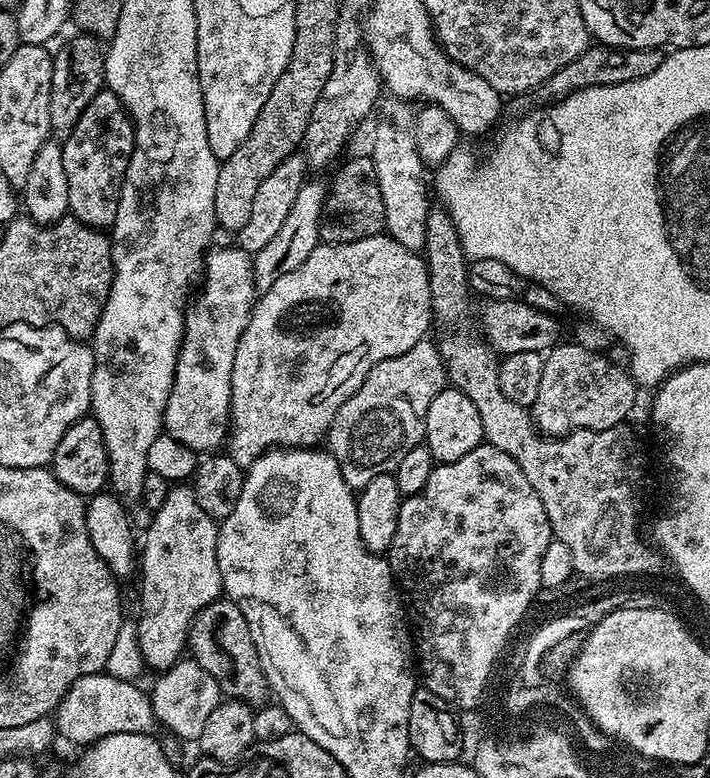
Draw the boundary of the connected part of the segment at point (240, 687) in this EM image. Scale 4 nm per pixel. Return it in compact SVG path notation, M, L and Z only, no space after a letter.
M215 600L197 614L188 631L187 647L191 659L196 660L198 666L214 678L227 699L240 700L251 706L259 706L269 699L268 679L262 670L250 626L246 626L242 610L238 610L232 600Z

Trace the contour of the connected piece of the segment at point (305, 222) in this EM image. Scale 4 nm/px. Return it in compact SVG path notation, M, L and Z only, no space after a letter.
M309 179L298 190L298 198L294 198L294 206L290 206L290 214L286 214L286 222L278 229L278 234L262 246L252 256L252 273L256 283L257 293L263 294L282 278L282 274L290 274L290 270L298 270L306 258L315 250L316 245L321 243L320 221L324 219L324 200L328 197L329 185L320 180Z

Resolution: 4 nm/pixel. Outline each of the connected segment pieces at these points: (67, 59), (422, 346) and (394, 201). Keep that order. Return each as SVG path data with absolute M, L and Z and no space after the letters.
M75 34L60 49L55 49L52 58L52 81L50 82L50 126L55 139L63 142L78 126L82 110L90 106L90 98L105 87L104 58L106 48L95 36Z
M431 339L419 340L406 354L378 362L362 386L340 407L326 437L327 451L342 470L342 478L359 490L378 474L395 473L398 462L424 439L424 419L430 402L446 387L440 349Z
M388 98L379 105L380 121L372 136L370 155L378 178L378 190L382 190L382 206L386 206L384 226L387 235L406 246L412 252L420 252L426 242L426 218L430 201L424 185L425 164L416 145L414 112L401 99Z

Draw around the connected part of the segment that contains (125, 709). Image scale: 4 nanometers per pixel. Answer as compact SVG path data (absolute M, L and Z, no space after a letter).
M107 672L78 677L54 713L54 723L59 737L74 744L90 746L110 734L155 735L160 723L155 716L150 694L139 686L135 681L112 677Z

